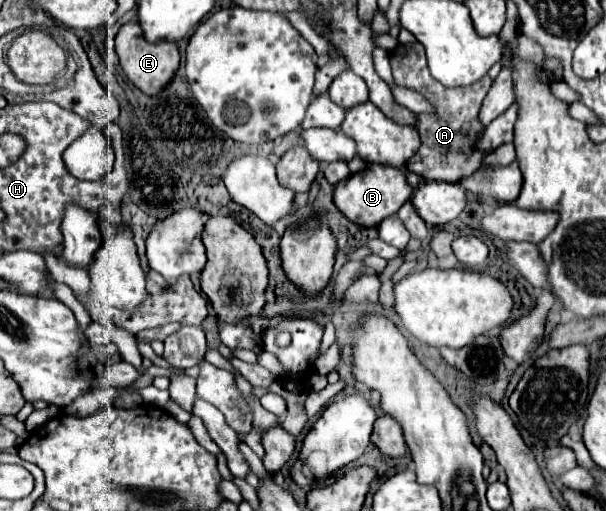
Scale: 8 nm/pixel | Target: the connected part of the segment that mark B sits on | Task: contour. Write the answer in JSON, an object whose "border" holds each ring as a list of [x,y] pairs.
{"border":[[[373,163],[367,165],[361,173],[353,173],[351,177],[347,177],[347,181],[341,181],[335,187],[333,201],[339,207],[339,211],[353,223],[363,227],[375,227],[385,217],[397,213],[411,199],[411,195],[413,195],[413,187],[409,185],[407,175],[401,167]]]}

